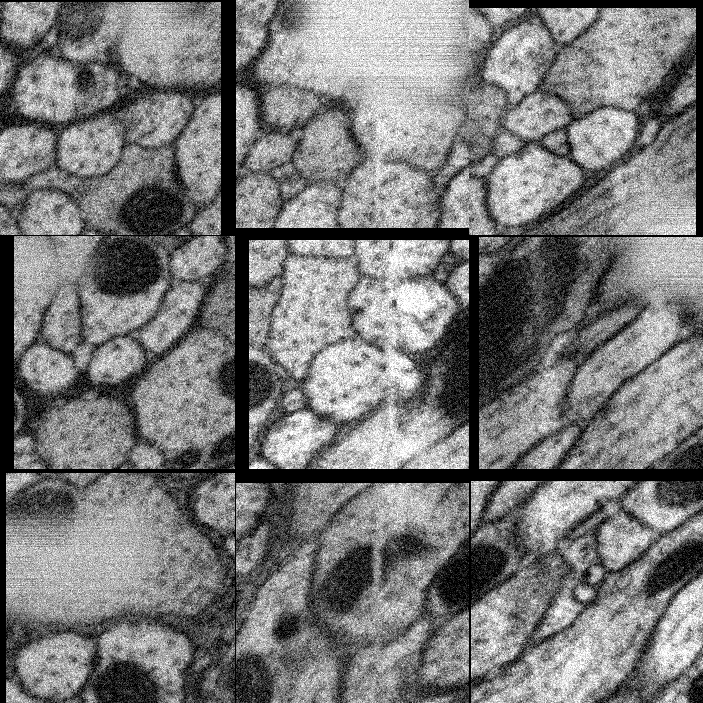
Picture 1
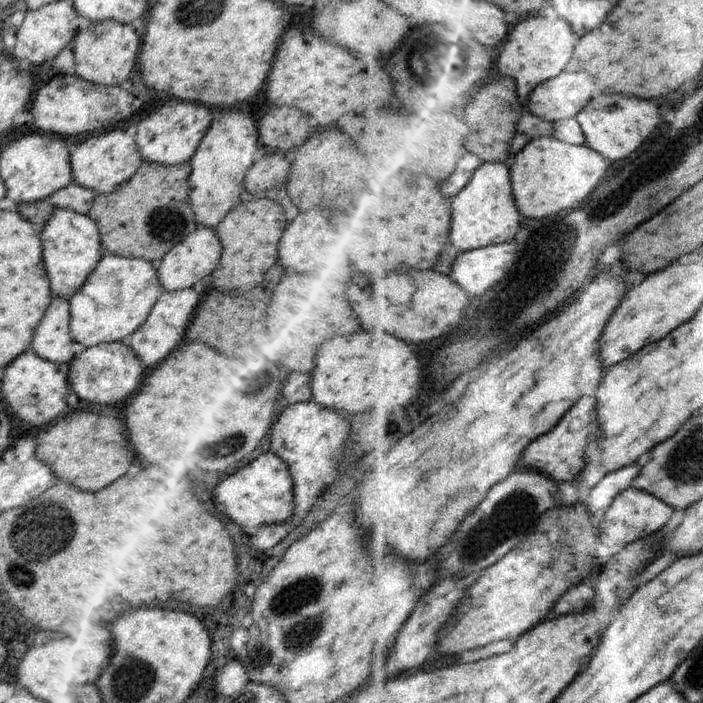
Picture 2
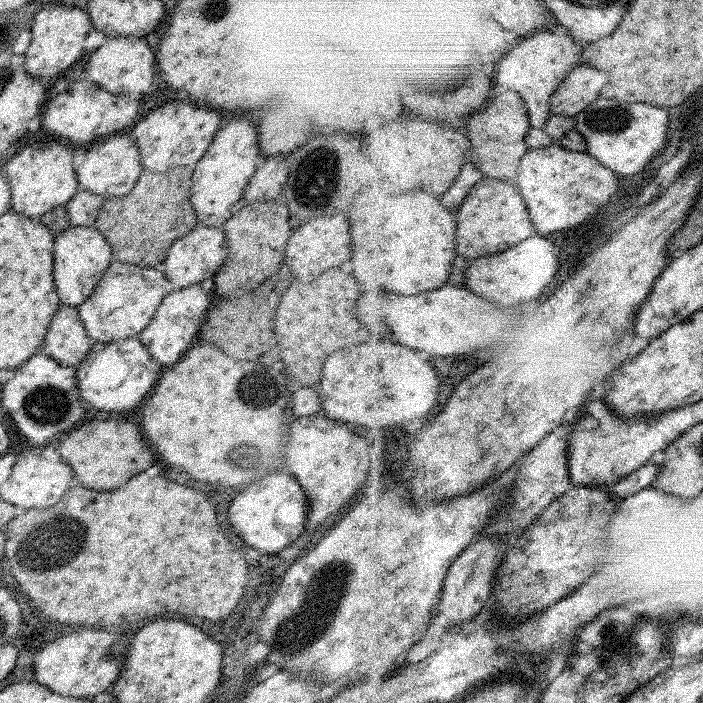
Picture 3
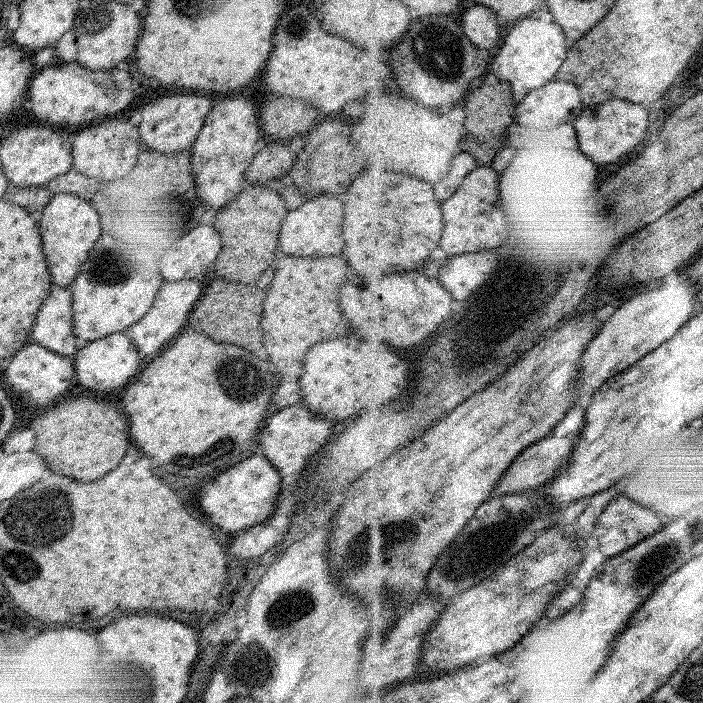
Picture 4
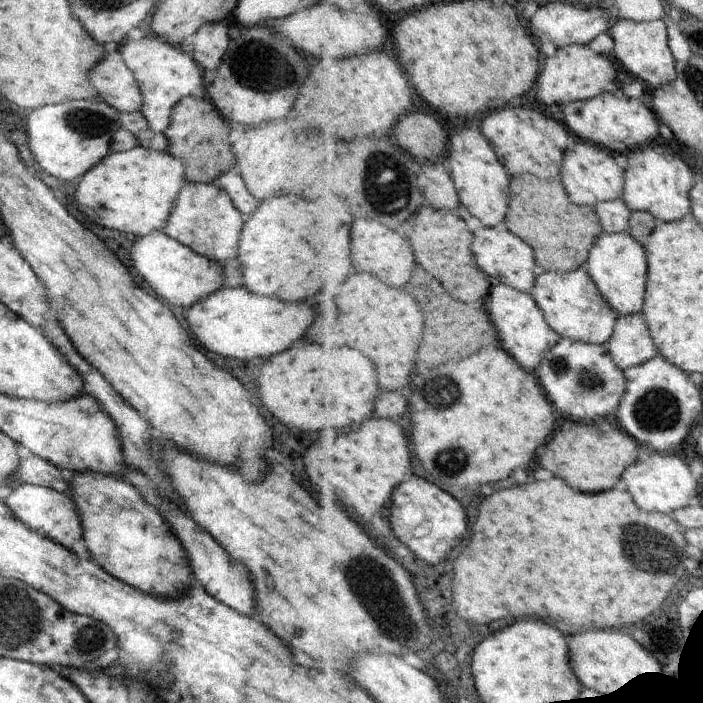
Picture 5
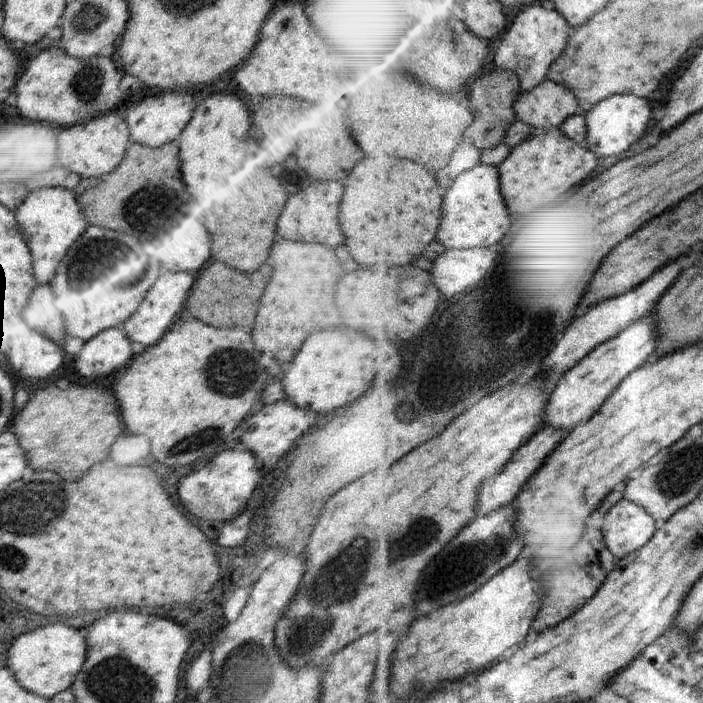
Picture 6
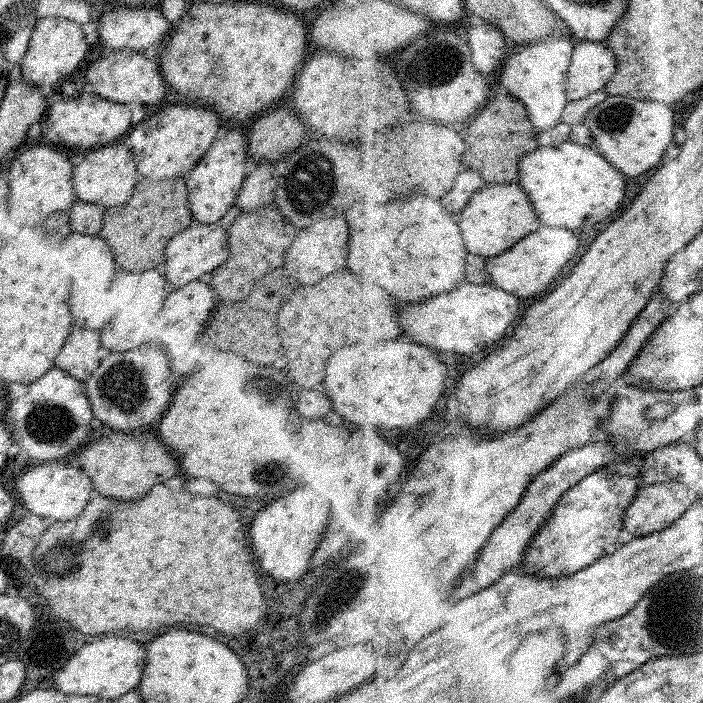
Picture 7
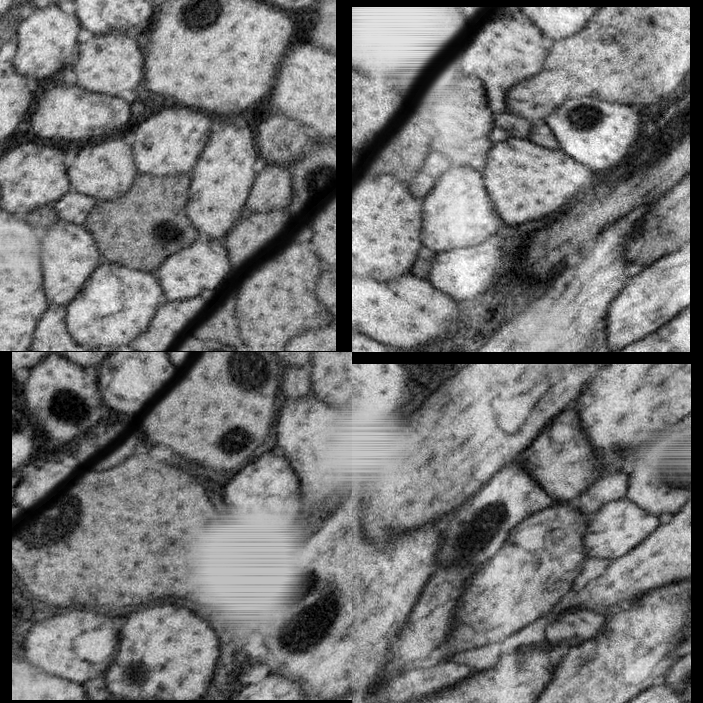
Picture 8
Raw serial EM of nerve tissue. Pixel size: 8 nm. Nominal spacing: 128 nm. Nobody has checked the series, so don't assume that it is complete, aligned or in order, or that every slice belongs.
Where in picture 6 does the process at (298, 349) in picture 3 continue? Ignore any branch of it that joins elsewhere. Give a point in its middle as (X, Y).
(300, 301)

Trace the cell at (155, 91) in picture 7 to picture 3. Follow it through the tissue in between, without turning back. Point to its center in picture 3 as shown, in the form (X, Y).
(125, 66)

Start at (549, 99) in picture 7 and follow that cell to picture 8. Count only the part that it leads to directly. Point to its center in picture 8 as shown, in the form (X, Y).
(506, 54)

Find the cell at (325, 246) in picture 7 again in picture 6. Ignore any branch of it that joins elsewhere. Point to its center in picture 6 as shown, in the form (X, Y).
(313, 216)

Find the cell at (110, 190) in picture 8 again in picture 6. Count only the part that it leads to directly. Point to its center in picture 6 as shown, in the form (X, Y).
(94, 149)

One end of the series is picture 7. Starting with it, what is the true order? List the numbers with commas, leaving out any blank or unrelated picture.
7, 5, 3, 8, 2, 4, 1, 6

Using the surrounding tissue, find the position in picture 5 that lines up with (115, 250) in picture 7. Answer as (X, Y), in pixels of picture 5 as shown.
(580, 256)

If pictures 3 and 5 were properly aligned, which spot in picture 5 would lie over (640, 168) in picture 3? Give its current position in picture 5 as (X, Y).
(62, 168)

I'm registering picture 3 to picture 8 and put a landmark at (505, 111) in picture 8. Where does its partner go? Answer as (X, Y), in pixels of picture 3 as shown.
(533, 118)

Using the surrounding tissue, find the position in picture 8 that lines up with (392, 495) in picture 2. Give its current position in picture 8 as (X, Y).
(368, 507)

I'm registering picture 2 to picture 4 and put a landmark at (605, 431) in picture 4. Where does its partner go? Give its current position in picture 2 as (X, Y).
(609, 424)

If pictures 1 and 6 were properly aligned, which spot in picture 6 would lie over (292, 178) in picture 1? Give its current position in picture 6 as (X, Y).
(298, 180)

